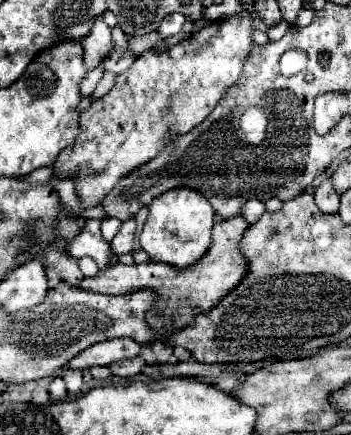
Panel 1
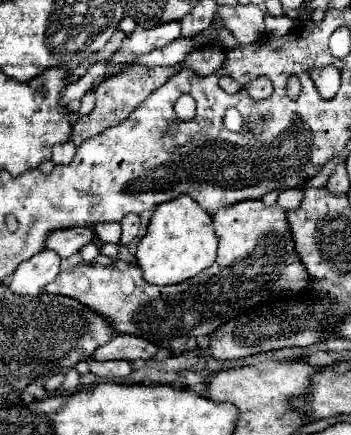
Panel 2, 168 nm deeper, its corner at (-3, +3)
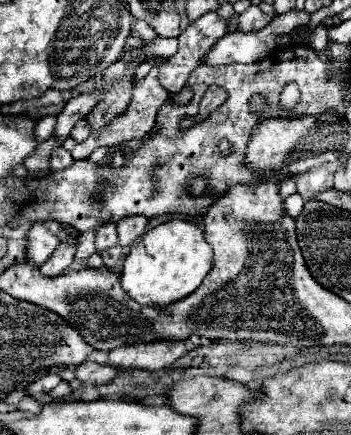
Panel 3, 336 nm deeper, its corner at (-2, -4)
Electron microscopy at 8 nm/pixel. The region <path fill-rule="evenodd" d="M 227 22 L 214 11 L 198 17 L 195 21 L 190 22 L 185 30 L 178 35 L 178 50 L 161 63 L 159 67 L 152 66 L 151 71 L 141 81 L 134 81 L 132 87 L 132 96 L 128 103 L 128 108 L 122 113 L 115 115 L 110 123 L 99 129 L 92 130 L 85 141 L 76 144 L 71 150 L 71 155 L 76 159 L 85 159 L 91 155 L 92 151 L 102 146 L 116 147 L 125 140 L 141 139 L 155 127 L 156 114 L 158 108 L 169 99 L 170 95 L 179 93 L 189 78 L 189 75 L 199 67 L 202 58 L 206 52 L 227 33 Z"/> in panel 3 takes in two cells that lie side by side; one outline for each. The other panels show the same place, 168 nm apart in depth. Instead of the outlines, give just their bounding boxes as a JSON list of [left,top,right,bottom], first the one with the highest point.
[[158,11,227,95],[71,66,170,159]]

